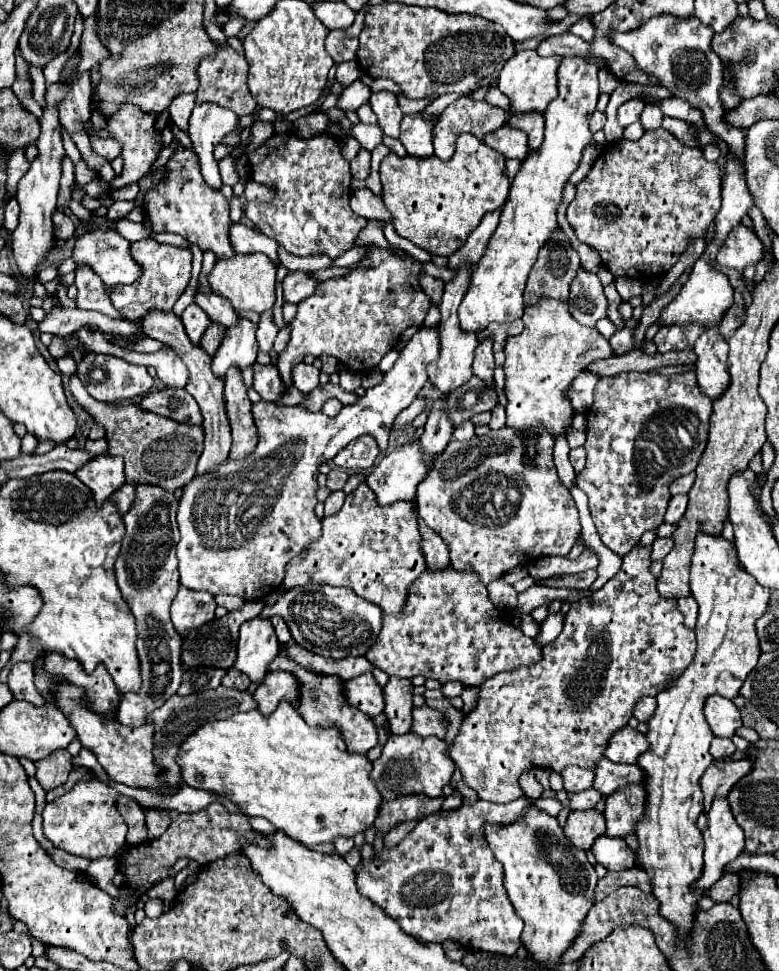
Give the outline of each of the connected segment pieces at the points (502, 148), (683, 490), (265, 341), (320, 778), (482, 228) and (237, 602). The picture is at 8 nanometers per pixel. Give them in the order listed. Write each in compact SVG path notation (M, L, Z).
M509 124L501 126L495 132L489 132L483 142L503 154L505 158L517 158L523 160L527 156L527 134L523 130L517 130Z
M695 472L677 478L677 480L671 484L671 494L673 494L673 496L675 496L675 494L687 494L687 492L691 490L693 482L695 482Z
M265 310L261 312L261 318L259 318L259 328L257 328L257 342L259 342L259 348L269 352L273 348L273 340L277 336L277 326L273 322L273 312L271 310Z
M281 702L269 716L251 710L237 712L227 720L205 722L199 726L199 732L193 732L183 740L175 760L187 786L227 796L243 814L263 816L277 830L303 844L333 842L337 836L355 836L357 832L365 832L365 828L375 822L377 810L383 802L369 776L371 762L367 756L349 754L343 738L335 730L309 726L289 702Z
M501 208L483 216L481 224L469 234L465 246L459 248L453 256L449 256L449 268L457 268L459 262L479 262L481 254L487 248L491 234L495 232L495 228L499 224L499 216L501 216Z
M219 594L215 596L217 604L219 606L225 606L227 610L235 610L235 608L241 608L243 606L243 600L239 596L225 596L225 594Z

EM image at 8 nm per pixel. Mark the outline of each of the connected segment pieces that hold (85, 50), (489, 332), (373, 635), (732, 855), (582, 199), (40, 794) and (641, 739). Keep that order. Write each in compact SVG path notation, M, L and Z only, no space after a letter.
M95 14L85 18L85 30L83 30L83 36L81 36L79 54L81 54L81 64L79 64L81 72L95 68L99 64L99 60L103 60L103 56L107 56L107 50L103 48L101 40L97 38Z
M515 320L515 322L503 322L503 324L491 324L491 328L479 332L477 338L483 340L483 338L487 338L487 336L493 336L493 340L495 340L495 350L503 350L503 348L505 348L507 336L519 334L521 328L523 328L523 322L521 322L521 320Z
M305 584L299 588L285 590L273 606L265 606L263 618L281 616L295 644L307 648L313 654L325 658L345 658L345 656L365 656L367 648L377 640L383 612L379 606L355 596L351 588L335 588L329 584Z
M727 796L715 798L707 812L707 830L703 830L705 848L705 868L703 876L695 882L695 890L707 892L723 874L727 862L735 860L743 848L743 828L735 822Z
M663 128L645 132L637 142L611 142L611 146L601 152L587 178L583 178L575 190L575 200L567 208L567 220L575 230L577 240L595 248L603 260L603 266L615 278L665 276L693 238L705 238L707 226L721 208L721 178L717 162L707 162L699 148L683 146Z
M30 777L28 779L28 782L31 789L35 793L36 798L35 810L38 814L41 815L46 804L46 793L35 777Z
M623 726L609 738L609 744L607 744L603 756L609 758L611 762L635 764L639 754L647 752L647 748L649 748L649 744L647 744L645 734L641 734L639 730L635 730L631 726Z

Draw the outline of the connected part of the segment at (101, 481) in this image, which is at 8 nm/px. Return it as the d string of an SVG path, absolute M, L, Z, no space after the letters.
M101 454L85 464L79 472L75 472L75 476L93 492L95 504L101 506L113 492L117 492L125 484L123 458Z

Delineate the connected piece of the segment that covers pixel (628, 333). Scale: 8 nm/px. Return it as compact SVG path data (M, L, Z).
M624 327L618 330L609 340L615 356L623 355L633 349L634 329Z

